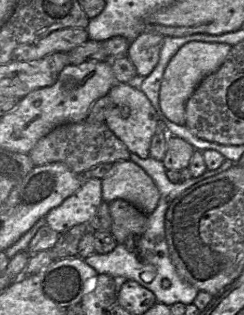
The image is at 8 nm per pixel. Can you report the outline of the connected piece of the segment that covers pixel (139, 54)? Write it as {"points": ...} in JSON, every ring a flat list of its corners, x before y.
{"points":[[145,31,130,43,126,56,135,67,138,78,147,76,159,60,163,35]]}

